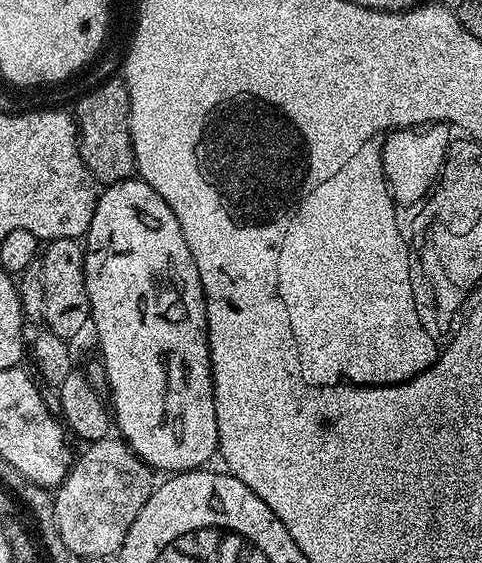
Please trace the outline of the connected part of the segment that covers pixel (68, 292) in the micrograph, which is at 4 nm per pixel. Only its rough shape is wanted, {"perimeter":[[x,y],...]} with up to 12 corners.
{"perimeter":[[53,239],[38,262],[43,326],[72,341],[90,323],[84,249]]}

